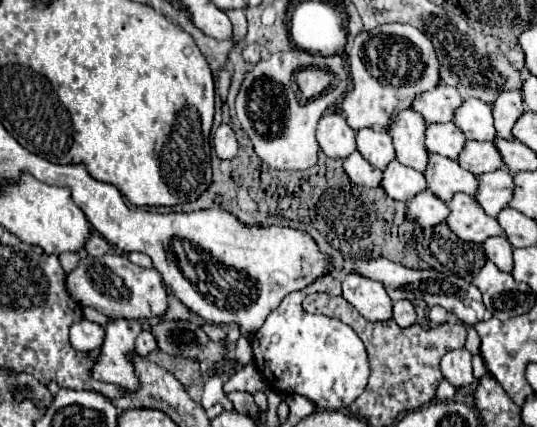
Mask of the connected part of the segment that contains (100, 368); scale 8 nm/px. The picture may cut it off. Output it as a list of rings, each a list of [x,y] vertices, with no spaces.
[[[110,320],[106,338],[98,360],[92,366],[92,378],[108,384],[116,384],[126,392],[136,392],[140,380],[134,372],[132,356],[136,336],[142,332],[142,322],[138,320]]]

